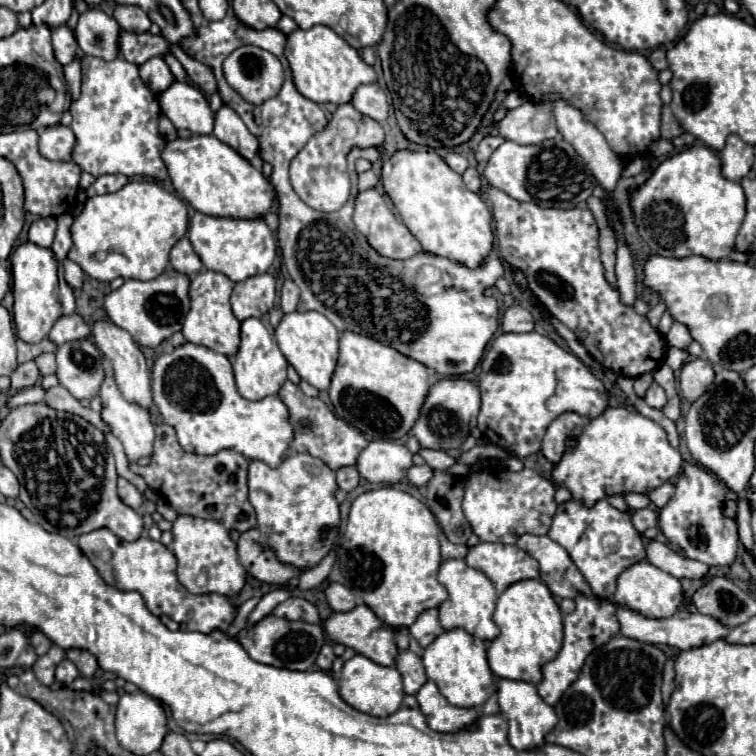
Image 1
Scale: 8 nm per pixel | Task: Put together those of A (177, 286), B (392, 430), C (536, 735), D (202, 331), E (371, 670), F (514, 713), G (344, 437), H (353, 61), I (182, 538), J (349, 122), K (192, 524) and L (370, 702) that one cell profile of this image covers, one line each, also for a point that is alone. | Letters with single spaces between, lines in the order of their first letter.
A
B
C F
D
E L
G
H
I K
J

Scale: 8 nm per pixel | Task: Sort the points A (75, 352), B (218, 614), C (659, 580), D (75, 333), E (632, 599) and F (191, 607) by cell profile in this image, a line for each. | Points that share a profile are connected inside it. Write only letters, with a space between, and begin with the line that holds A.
A
B F
C E
D

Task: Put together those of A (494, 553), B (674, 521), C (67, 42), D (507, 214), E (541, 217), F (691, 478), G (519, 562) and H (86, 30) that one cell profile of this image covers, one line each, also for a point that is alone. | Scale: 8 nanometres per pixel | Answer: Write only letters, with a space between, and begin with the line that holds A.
A G
B F
C
D E
H

